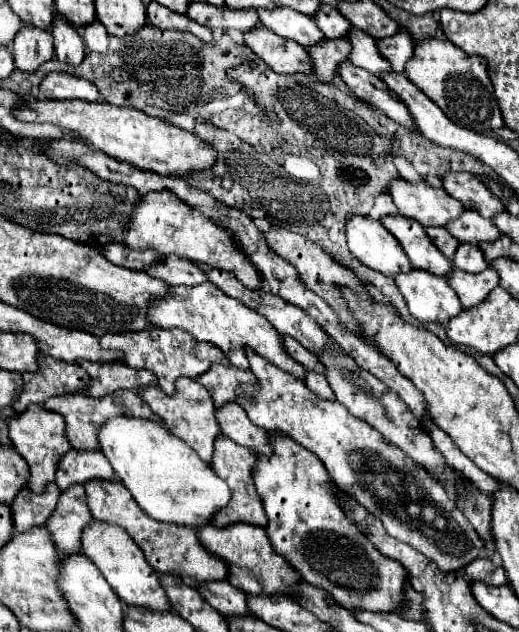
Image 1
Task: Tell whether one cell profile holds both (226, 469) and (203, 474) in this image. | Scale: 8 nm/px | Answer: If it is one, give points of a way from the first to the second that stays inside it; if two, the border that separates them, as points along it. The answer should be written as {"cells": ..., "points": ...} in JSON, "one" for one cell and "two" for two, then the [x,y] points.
{"cells":"two","points":[[211,464],[217,477],[220,477],[227,483],[232,493],[231,501],[229,501],[227,507],[212,518],[211,524]]}

